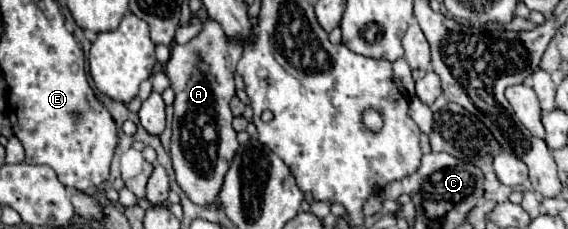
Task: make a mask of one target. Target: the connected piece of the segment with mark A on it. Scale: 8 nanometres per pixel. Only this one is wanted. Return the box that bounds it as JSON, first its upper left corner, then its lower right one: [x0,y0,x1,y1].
[165,20,243,204]

